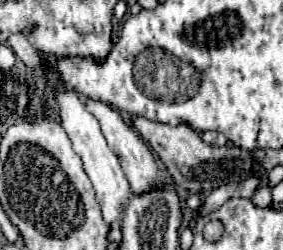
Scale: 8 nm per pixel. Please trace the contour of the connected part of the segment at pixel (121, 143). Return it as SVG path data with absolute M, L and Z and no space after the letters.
M91 98L85 100L85 108L99 120L101 132L103 132L107 144L109 144L109 146L113 148L113 152L117 154L117 158L119 158L119 162L121 162L121 166L123 166L123 172L125 172L125 176L127 176L127 180L129 180L129 184L131 184L131 190L133 190L135 194L143 194L143 192L147 192L147 190L159 186L161 180L159 180L159 176L157 176L157 164L155 164L155 160L153 160L151 148L143 142L143 138L139 136L139 132L135 132L135 128L133 128L127 120L123 120L123 116L119 114L119 110L115 110L115 108L113 108L111 104L107 104L107 102L91 100Z

